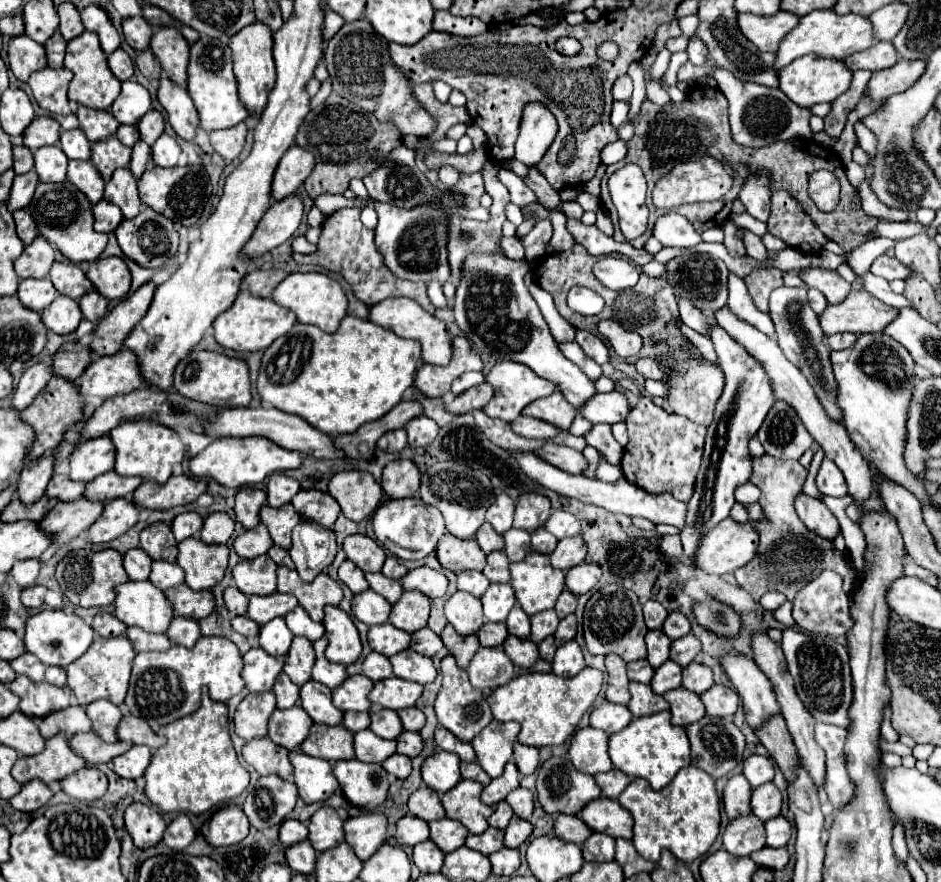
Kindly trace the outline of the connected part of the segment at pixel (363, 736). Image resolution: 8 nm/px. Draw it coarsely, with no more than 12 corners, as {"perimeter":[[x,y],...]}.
{"perimeter":[[371,730],[355,734],[361,762],[381,764],[395,752],[393,740]]}

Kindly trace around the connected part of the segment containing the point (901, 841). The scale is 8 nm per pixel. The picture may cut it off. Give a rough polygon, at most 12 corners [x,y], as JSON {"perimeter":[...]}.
{"perimeter":[[901,824],[893,830],[893,848],[899,862],[907,864],[909,852]]}

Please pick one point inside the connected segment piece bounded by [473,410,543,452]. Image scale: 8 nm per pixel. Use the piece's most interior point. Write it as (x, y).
(499, 433)

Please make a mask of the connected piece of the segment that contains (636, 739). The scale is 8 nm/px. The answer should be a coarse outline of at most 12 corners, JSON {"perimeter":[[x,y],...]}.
{"perimeter":[[669,712],[633,718],[609,738],[617,770],[665,788],[691,764]]}

